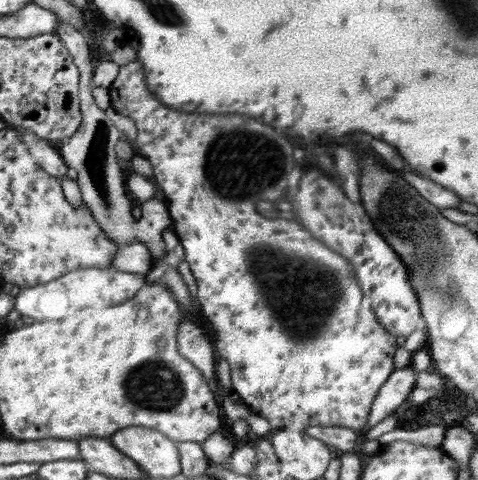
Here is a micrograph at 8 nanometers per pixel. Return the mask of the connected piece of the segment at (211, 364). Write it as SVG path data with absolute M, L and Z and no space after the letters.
M181 322L176 337L179 354L201 371L211 390L223 390L217 379L213 346L201 328L193 322Z

